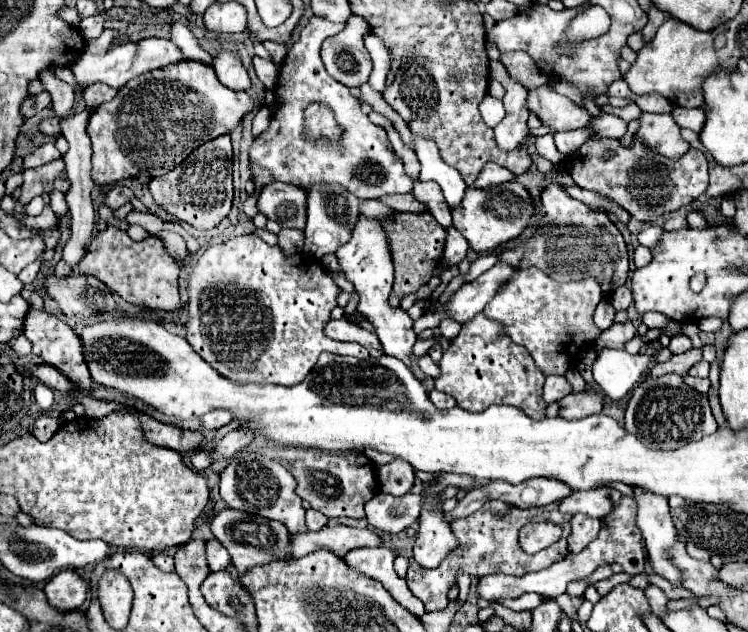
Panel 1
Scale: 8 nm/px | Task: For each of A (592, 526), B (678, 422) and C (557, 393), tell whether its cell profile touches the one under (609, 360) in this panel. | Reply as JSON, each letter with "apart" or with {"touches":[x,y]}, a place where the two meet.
{"A":"apart","B":{"touches":[634,387]},"C":"apart"}

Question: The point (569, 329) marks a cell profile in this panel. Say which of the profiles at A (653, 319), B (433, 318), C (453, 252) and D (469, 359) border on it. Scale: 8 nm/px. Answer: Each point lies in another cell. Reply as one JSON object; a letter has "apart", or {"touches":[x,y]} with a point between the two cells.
{"A":"apart","B":{"touches":[497,290]},"C":"apart","D":{"touches":[515,342]}}

